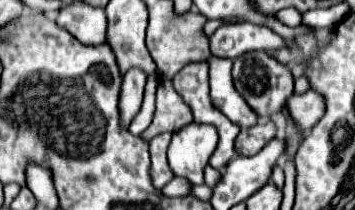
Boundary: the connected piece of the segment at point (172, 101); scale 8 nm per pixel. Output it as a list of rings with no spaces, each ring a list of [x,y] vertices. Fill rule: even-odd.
[[[161,81],[157,89],[157,109],[151,125],[145,129],[141,139],[151,141],[155,135],[165,133],[165,131],[179,131],[191,123],[191,111],[187,105],[183,105],[183,99],[179,99],[179,93],[175,93],[171,81]]]

